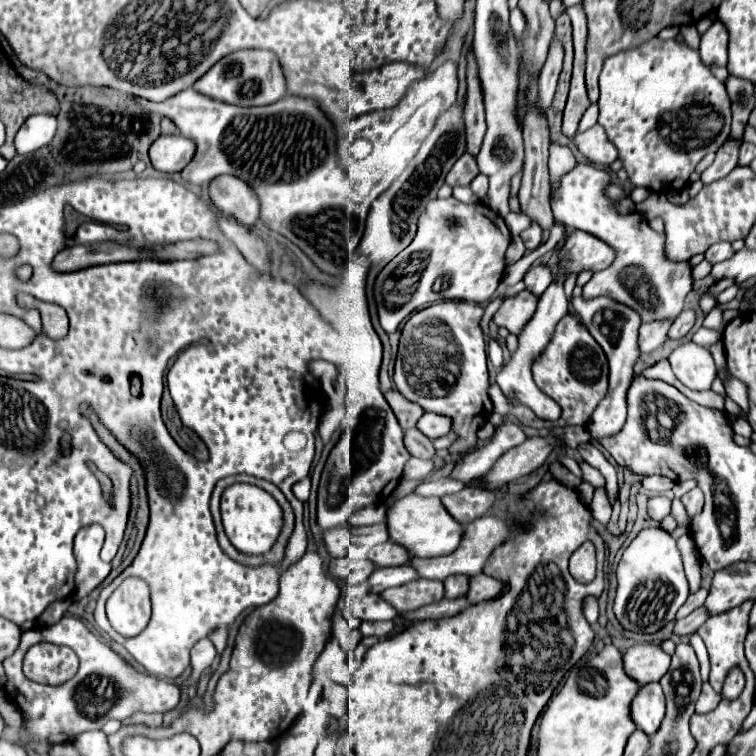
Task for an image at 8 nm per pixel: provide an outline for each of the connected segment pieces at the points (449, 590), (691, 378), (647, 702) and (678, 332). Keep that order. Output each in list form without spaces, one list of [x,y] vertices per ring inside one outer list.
[[[457,574],[457,576],[449,576],[443,584],[445,584],[445,598],[461,598],[467,594],[469,578]]]
[[[691,340],[677,346],[671,352],[669,362],[677,378],[691,390],[709,390],[717,378],[717,366],[711,352]]]
[[[657,682],[641,686],[631,702],[631,720],[645,734],[655,734],[665,716],[665,696]]]
[[[683,310],[683,312],[675,318],[675,322],[671,324],[671,328],[669,328],[669,338],[681,340],[683,336],[687,336],[687,334],[691,332],[693,324],[695,324],[695,314],[693,314],[693,310]]]

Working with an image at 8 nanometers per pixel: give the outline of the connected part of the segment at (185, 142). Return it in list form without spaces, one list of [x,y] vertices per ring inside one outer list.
[[[177,134],[177,136],[159,136],[151,148],[149,158],[155,170],[173,174],[181,172],[195,156],[195,142]]]

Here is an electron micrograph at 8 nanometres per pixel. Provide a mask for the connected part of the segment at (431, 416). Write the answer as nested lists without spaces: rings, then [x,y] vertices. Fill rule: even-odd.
[[[427,412],[427,414],[421,416],[417,428],[419,428],[425,436],[429,436],[431,440],[435,440],[435,438],[445,436],[445,434],[451,432],[451,420],[447,420],[447,416],[439,416],[439,414],[435,414],[435,412]]]

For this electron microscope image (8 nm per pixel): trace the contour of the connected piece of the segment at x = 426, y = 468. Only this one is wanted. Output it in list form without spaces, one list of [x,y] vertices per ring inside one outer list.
[[[409,458],[409,462],[405,464],[405,472],[403,472],[403,478],[423,478],[427,476],[431,470],[435,468],[435,462],[429,458],[429,460],[423,460],[423,458]]]

